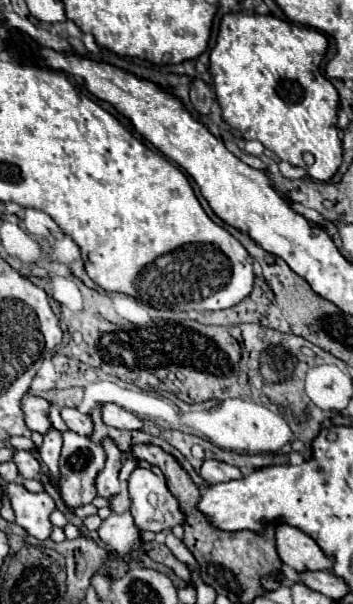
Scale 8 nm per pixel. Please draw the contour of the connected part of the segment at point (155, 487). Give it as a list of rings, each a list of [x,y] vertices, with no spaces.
[[[136,467],[128,479],[128,491],[132,497],[132,517],[140,531],[160,533],[186,521],[178,499],[166,487],[166,481],[150,469]]]

